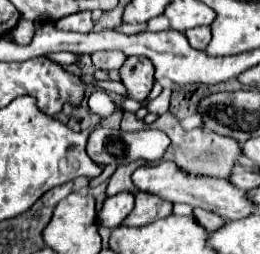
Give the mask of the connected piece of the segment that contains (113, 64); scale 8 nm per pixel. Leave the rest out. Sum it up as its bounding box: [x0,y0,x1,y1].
[90,51,128,69]

